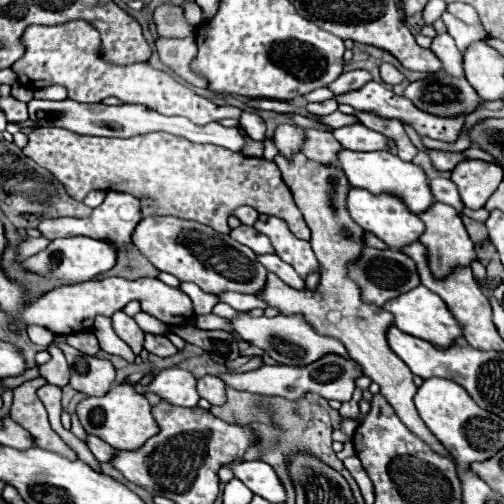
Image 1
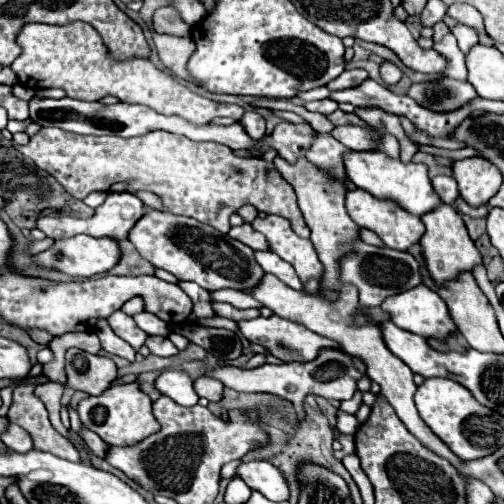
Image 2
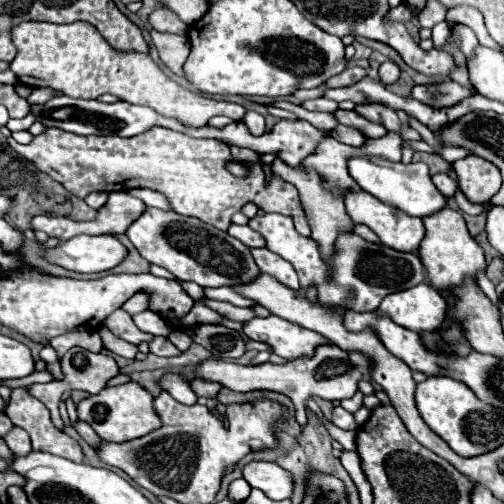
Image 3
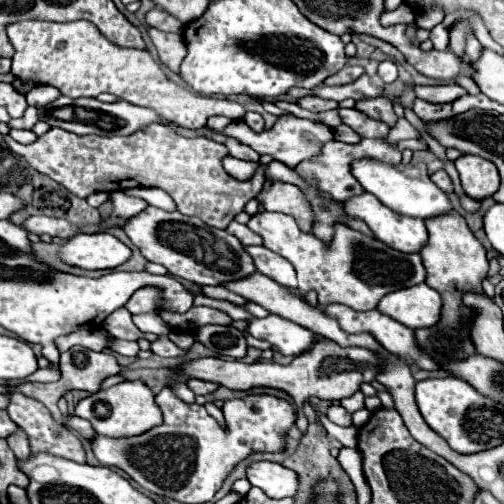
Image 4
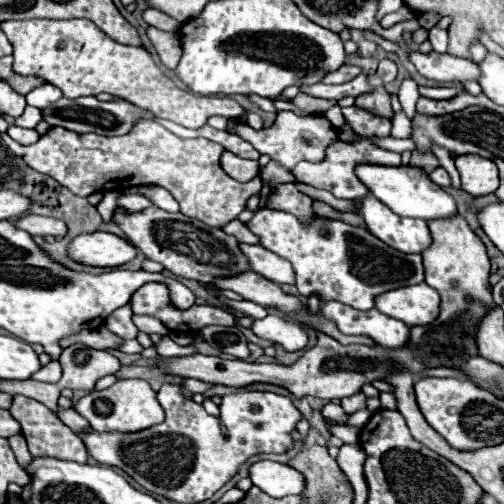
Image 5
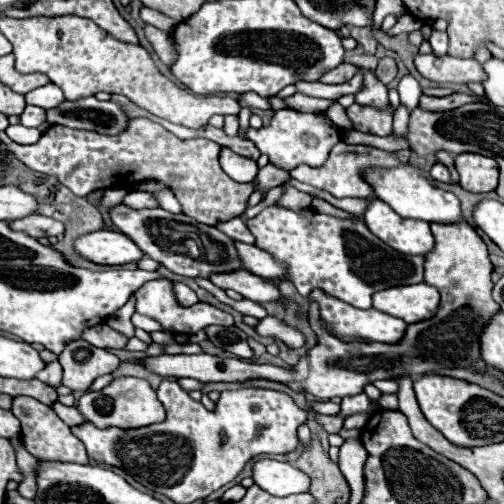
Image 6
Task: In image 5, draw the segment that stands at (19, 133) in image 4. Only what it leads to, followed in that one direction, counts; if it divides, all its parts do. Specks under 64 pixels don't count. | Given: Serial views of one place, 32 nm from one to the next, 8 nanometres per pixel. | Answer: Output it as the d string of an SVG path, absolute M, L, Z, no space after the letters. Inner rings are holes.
M10 126L8 128L8 136L12 140L20 142L20 144L34 144L40 138L40 134L36 130L32 130L32 128L20 128L20 126Z

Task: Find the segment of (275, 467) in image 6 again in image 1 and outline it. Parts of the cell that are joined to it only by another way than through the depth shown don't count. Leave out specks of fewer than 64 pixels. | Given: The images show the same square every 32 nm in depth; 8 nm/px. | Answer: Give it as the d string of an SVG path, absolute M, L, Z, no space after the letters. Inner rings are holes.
M262 460L240 462L234 466L234 476L242 480L254 494L260 494L268 502L284 502L286 488L282 486L274 468Z

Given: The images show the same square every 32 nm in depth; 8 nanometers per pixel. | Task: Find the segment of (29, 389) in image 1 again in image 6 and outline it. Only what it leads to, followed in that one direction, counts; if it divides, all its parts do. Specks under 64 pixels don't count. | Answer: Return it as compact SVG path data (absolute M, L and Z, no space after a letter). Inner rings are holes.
M16 396L14 404L12 404L12 412L22 424L22 432L20 432L22 444L34 458L38 458L40 462L88 464L84 444L80 444L80 440L76 440L76 436L70 432L70 428L56 416L56 412L50 406L42 404L36 398L30 398L30 396Z

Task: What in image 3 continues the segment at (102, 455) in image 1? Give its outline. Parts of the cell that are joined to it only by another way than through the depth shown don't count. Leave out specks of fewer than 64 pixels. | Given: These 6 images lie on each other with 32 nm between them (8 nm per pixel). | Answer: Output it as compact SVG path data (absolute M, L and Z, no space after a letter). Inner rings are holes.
M76 420L74 430L78 430L78 434L80 434L92 448L96 448L96 444L100 442L100 440L98 440L98 434L96 434L96 432L92 430L92 426L90 426L88 422L84 422L84 420Z

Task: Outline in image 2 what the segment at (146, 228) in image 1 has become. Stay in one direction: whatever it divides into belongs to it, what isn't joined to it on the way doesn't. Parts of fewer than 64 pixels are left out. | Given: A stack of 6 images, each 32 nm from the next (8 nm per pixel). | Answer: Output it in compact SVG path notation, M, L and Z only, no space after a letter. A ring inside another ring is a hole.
M148 210L130 230L130 242L136 246L140 256L150 264L172 272L178 280L192 280L204 290L234 288L248 290L260 282L264 270L256 264L252 248L230 238L228 234L216 232L216 228L198 220L176 216L164 210Z

